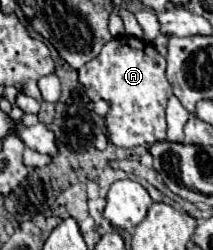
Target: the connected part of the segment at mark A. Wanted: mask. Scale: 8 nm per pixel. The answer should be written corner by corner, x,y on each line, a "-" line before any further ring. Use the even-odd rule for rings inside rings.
135,36
111,38
97,58
79,70
79,82
89,100
103,98
111,104
105,116
109,140
119,148
147,146
165,140
165,106
169,100
169,80
165,78
165,58
147,40

